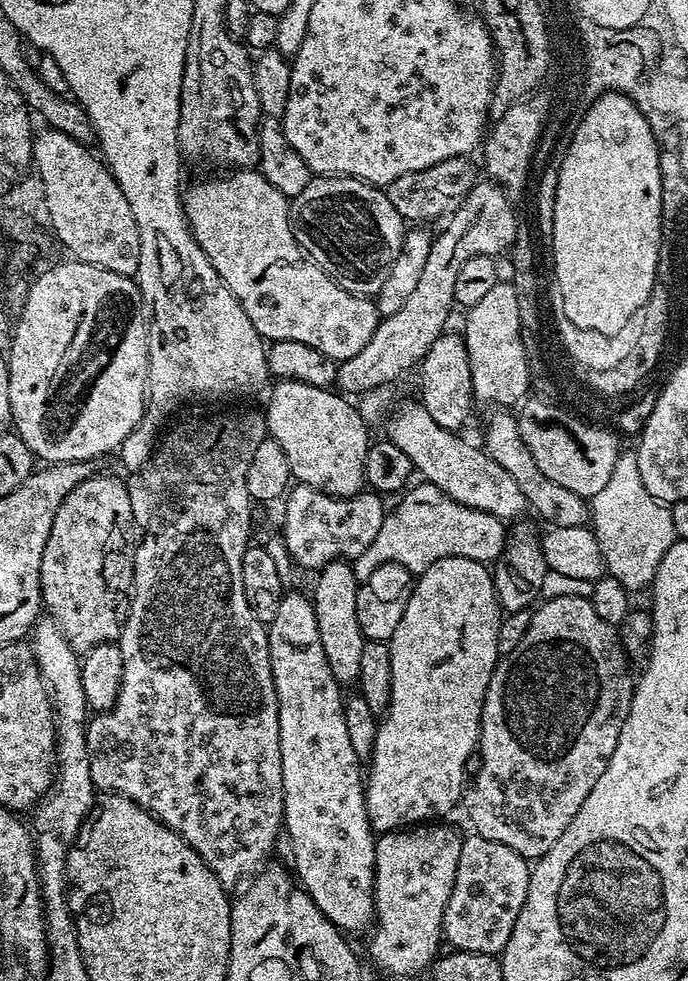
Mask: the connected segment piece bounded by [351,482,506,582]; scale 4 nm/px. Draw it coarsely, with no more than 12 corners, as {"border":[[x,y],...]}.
{"border":[[413,483],[385,511],[357,581],[451,556],[499,560],[505,521]]}

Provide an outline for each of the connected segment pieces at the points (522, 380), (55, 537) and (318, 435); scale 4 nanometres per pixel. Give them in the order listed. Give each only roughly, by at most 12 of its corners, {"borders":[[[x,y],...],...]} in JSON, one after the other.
{"borders":[[[496,283],[467,309],[472,395],[519,405],[530,392],[518,301]],[[123,479],[59,506],[40,595],[77,654],[119,641],[138,532]],[[277,379],[268,435],[293,481],[357,496],[370,428],[336,390]]]}

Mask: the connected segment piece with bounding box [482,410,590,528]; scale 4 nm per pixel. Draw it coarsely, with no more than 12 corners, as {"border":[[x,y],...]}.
{"border":[[492,410],[482,447],[549,525],[587,525],[585,497],[550,482],[508,410]]}

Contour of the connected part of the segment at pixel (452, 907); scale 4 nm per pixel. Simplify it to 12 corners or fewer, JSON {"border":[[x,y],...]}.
{"border":[[461,842],[442,936],[496,956],[522,914],[529,861]]}

